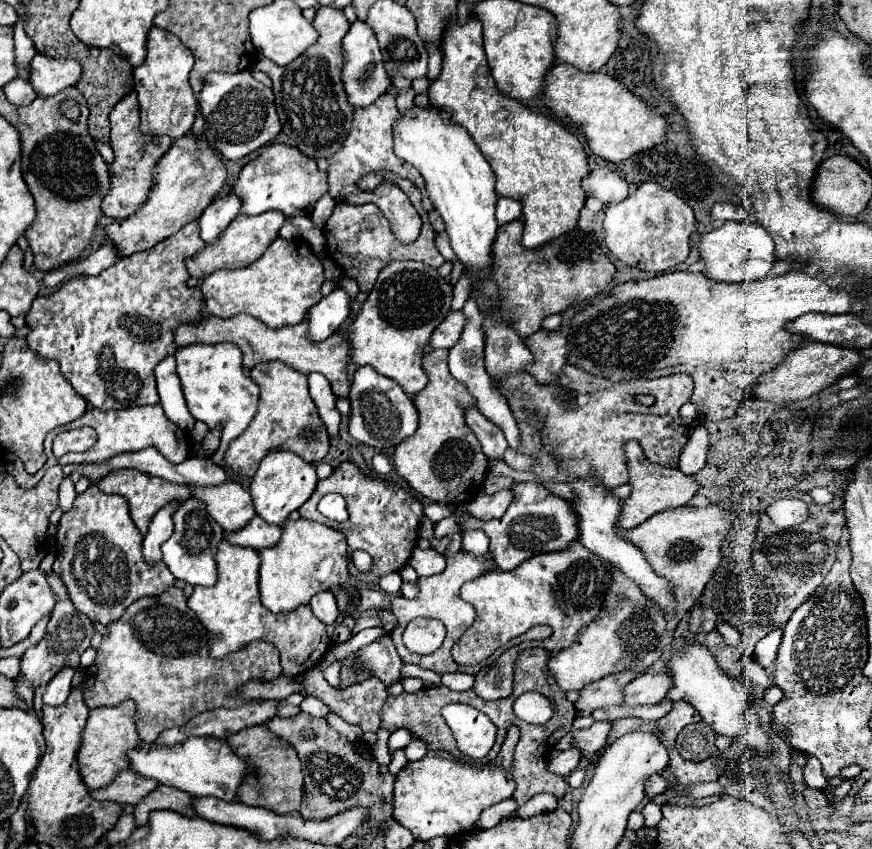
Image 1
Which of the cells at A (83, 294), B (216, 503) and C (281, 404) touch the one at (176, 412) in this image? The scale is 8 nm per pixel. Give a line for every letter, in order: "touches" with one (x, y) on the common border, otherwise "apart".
A: touches (154, 376)
B: apart
C: apart

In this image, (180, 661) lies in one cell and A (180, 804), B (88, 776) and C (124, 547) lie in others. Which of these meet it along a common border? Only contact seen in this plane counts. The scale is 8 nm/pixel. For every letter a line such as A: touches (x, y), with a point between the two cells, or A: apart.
A: apart
B: touches (133, 715)
C: touches (137, 600)

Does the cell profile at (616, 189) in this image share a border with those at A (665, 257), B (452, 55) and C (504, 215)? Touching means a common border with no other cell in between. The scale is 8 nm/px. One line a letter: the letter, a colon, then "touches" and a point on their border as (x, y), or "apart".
A: touches (619, 202)
B: touches (583, 179)
C: apart

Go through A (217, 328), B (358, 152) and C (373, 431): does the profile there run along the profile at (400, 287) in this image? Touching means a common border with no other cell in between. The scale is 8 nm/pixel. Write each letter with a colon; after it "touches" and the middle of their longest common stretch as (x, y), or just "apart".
A: touches (349, 347)
B: apart
C: touches (388, 378)

